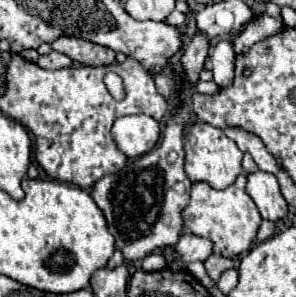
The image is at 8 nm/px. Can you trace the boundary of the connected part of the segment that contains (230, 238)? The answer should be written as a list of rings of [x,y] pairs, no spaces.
[[[243,173],[227,189],[213,189],[209,183],[193,183],[191,199],[183,211],[185,231],[211,239],[215,245],[213,251],[221,253],[223,257],[239,257],[241,253],[249,251],[261,225],[261,215],[257,213],[253,199],[245,193],[245,183],[247,177]]]

